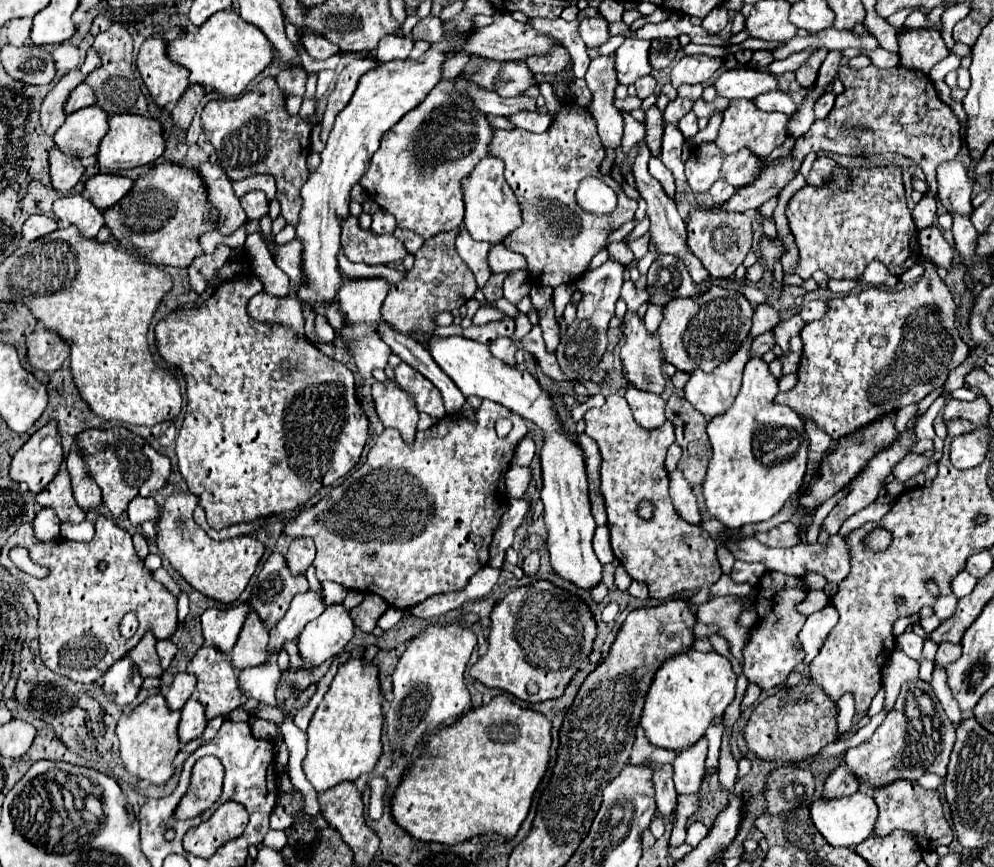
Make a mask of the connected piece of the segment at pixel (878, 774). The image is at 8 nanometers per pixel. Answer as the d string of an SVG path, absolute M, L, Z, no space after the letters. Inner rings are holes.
M912 680L902 684L896 706L884 722L876 728L872 738L856 748L850 748L844 756L850 770L870 786L884 786L894 780L918 780L924 772L946 776L948 758L956 740L956 728L946 718L932 686L924 680ZM920 698L930 698L932 714L920 708Z

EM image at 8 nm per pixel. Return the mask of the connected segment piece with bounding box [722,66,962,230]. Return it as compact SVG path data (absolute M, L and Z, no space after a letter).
M842 66L840 72L838 72L838 78L842 80L844 84L844 92L840 96L836 96L836 104L832 108L832 112L828 114L828 118L824 120L816 120L812 124L812 128L808 130L808 134L800 136L796 140L796 146L794 150L782 158L782 160L776 160L772 164L766 164L762 166L758 178L750 184L750 186L744 186L744 190L736 190L736 194L722 206L724 210L732 210L732 212L746 212L750 208L758 208L760 204L764 204L766 200L778 196L778 192L794 178L796 170L800 168L802 160L806 158L806 154L814 152L814 150L820 150L820 152L834 152L834 154L842 154L842 156L862 156L862 154L888 154L888 152L894 152L894 154L902 154L910 160L914 160L926 174L926 180L928 180L928 188L930 188L930 194L926 194L918 204L916 208L912 210L914 214L914 224L922 230L922 228L928 228L932 226L932 220L936 216L936 166L940 162L946 162L946 160L954 160L958 150L962 148L962 138L960 138L960 124L958 124L958 118L954 116L954 112L938 98L936 90L934 90L934 84L930 78L924 78L922 72L918 70L906 70L902 66L896 66L896 68L888 68L888 70L880 70L876 66L868 66L864 70L852 70L848 66Z

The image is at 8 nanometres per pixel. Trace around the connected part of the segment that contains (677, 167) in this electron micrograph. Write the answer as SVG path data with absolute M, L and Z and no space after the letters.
M666 124L660 160L672 172L672 176L676 180L686 180L686 176L684 176L684 162L680 160L682 144L684 144L684 136L680 134L680 130L676 126L672 126L672 124Z

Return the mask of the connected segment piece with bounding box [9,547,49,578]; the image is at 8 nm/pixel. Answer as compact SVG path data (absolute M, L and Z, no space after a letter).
M24 547L13 548L9 556L19 569L34 577L45 578L49 573L48 569L35 564L30 559L28 549Z

